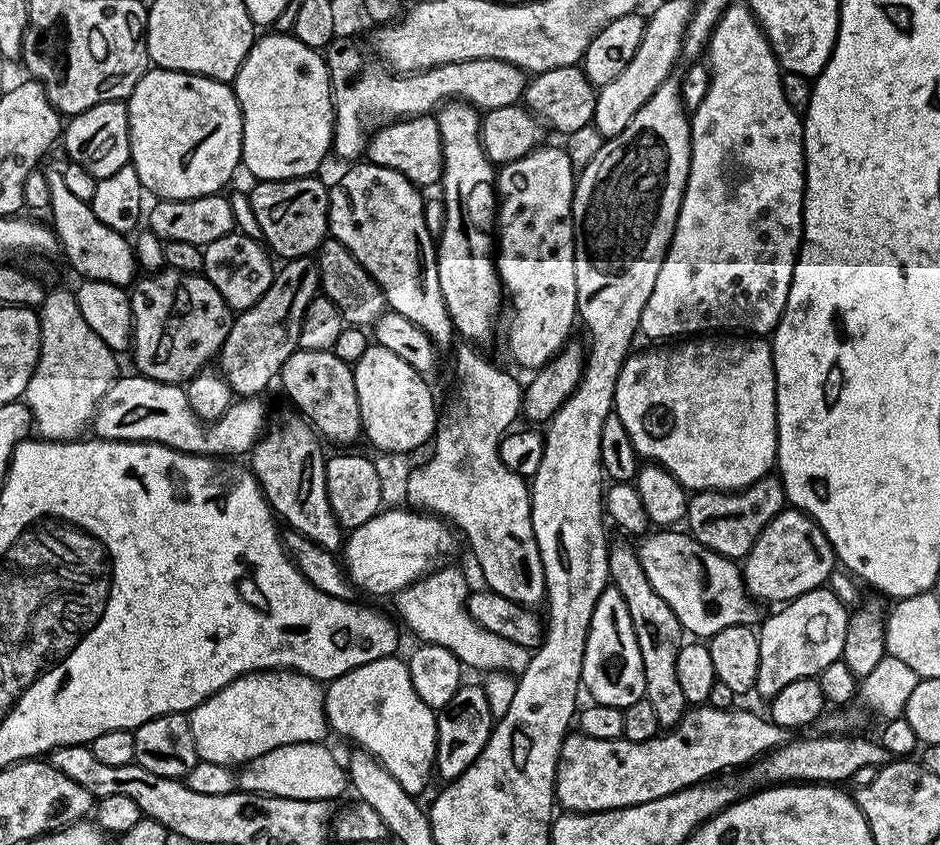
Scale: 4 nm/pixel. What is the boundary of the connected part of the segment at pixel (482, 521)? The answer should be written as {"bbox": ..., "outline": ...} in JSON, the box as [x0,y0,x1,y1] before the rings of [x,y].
{"bbox":[406,344,547,608],"outline":[[[462,344],[456,352],[456,384],[450,400],[439,411],[430,458],[414,469],[406,480],[406,502],[417,511],[449,520],[458,532],[463,532],[489,591],[532,608],[545,599],[547,592],[545,568],[534,536],[531,489],[525,477],[514,474],[500,456],[501,438],[521,415],[524,388],[510,373],[488,362],[471,348],[471,345]]]}

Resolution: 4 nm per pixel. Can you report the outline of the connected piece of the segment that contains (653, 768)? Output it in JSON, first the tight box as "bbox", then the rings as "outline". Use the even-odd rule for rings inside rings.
{"bbox":[556,706,789,812],"outline":[[[692,706],[684,717],[671,729],[670,735],[658,734],[653,740],[639,744],[623,738],[618,740],[599,740],[581,732],[572,732],[565,737],[560,751],[559,765],[556,767],[556,799],[561,809],[569,812],[601,812],[626,806],[638,806],[642,802],[654,802],[654,798],[666,798],[679,788],[707,781],[715,772],[727,768],[743,769],[760,759],[767,752],[773,752],[789,739],[789,729],[778,727],[770,718],[759,716],[756,712],[743,712],[740,706],[728,709],[714,709],[709,706]],[[672,740],[680,740],[680,760],[672,749]]]}

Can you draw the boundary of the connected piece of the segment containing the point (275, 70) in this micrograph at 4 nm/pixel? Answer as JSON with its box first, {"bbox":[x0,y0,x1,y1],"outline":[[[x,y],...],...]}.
{"bbox":[234,31,334,181],"outline":[[[273,31],[272,36],[261,35],[253,44],[251,50],[246,54],[246,58],[242,62],[242,66],[238,70],[234,81],[234,91],[236,101],[240,104],[240,113],[242,114],[242,122],[244,123],[244,133],[242,134],[242,157],[243,167],[248,167],[248,172],[257,181],[261,180],[289,180],[290,178],[298,178],[299,176],[310,176],[319,173],[320,163],[327,156],[330,156],[332,146],[332,126],[334,123],[334,109],[332,107],[332,77],[328,74],[328,61],[317,49],[306,46],[306,42],[302,42],[298,37],[291,34],[285,34],[283,31]]]}

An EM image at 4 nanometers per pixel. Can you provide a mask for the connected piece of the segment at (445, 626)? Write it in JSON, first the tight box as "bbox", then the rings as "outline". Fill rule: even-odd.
{"bbox":[392,566,529,676],"outline":[[[445,566],[421,577],[410,587],[393,593],[392,600],[396,602],[396,608],[405,624],[419,637],[421,643],[450,650],[467,669],[470,667],[481,672],[509,671],[519,676],[529,664],[529,649],[478,626],[468,615],[470,587],[465,576],[458,569]]]}

